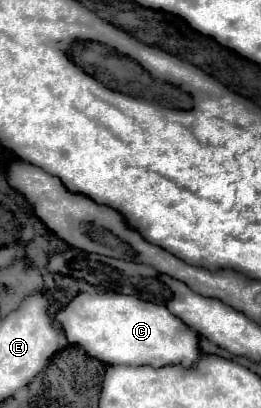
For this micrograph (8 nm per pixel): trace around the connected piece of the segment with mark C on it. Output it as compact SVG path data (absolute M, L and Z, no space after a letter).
M84 291L84 293L78 293L76 297L72 297L68 301L68 305L58 309L54 319L64 329L68 343L80 345L90 357L96 357L110 365L152 365L152 367L162 367L162 365L172 365L172 363L194 365L198 361L198 357L202 355L198 349L198 333L194 329L184 325L166 307L142 301L132 295Z

